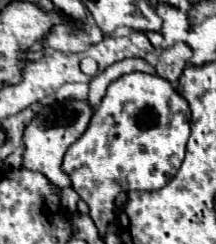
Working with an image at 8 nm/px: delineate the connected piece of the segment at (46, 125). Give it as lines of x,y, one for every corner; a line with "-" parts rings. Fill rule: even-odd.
68,99
68,101
60,101
60,103
52,103
48,107
44,107
34,121
30,121
30,125
26,127
24,133
24,167
30,171
38,171
42,175
48,177
48,181
52,185
56,185
58,189
70,187
70,179
66,177
66,173
62,173
62,157
66,153
66,149
86,131
86,125
90,123
92,117
92,109
86,101
76,101
76,99

